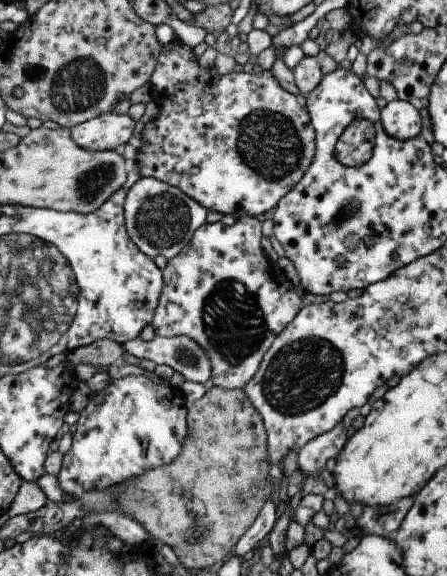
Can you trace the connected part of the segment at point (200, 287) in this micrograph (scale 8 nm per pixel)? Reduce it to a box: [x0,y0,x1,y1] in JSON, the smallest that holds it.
[151,215,302,389]

